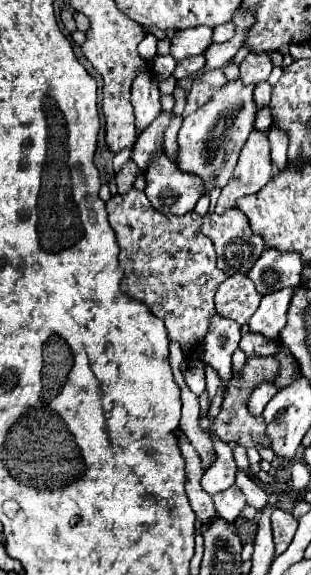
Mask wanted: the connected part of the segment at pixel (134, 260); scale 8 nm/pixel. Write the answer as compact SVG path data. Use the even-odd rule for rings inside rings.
M129 189L127 193L117 193L107 201L107 213L109 213L109 223L117 235L119 243L119 267L123 269L123 279L121 279L121 291L141 303L145 303L155 317L159 317L165 323L169 341L177 341L179 345L191 345L193 351L195 347L201 347L211 325L211 317L217 313L213 297L221 285L221 281L227 279L227 275L217 267L217 257L213 243L203 237L201 233L201 223L203 217L195 211L185 213L183 217L177 215L165 215L157 211L147 195L137 189Z

